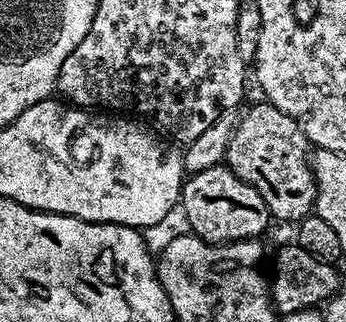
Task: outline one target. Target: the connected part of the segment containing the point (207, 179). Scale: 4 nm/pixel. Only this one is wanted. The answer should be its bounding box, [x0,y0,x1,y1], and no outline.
[182,165,270,243]

